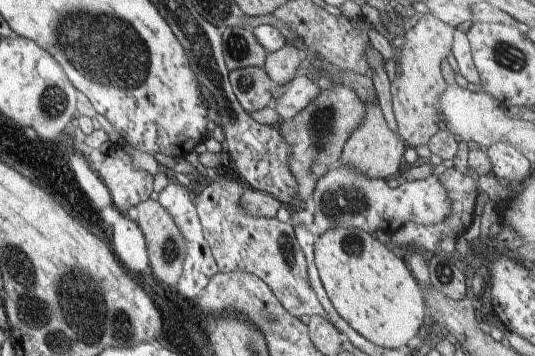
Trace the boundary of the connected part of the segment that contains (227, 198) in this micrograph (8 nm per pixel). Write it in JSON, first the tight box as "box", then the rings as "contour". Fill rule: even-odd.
{"box":[195,179,327,320],"contour":[[[227,179],[223,183],[210,182],[195,199],[203,234],[210,244],[219,271],[246,271],[259,277],[274,292],[282,307],[297,318],[305,320],[313,315],[327,317],[310,285],[307,261],[293,225],[278,218],[254,217],[246,213],[240,200],[248,186],[243,181],[238,182]]]}

